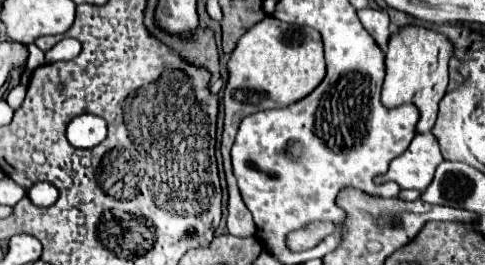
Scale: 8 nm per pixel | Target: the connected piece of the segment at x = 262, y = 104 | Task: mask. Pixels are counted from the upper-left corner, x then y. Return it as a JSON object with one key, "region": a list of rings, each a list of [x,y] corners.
{"region":[[[265,17],[263,21],[255,23],[255,27],[247,29],[247,33],[239,39],[235,51],[227,63],[229,81],[223,91],[223,107],[225,107],[225,127],[223,127],[223,143],[221,153],[225,159],[225,175],[229,187],[229,215],[227,215],[227,229],[235,237],[253,237],[255,223],[251,213],[247,211],[245,203],[241,201],[229,153],[235,143],[235,135],[239,129],[239,121],[247,115],[265,109],[287,107],[305,95],[309,95],[325,77],[325,59],[323,59],[323,43],[321,35],[311,27],[299,27],[291,23],[279,23],[277,19]]]}

